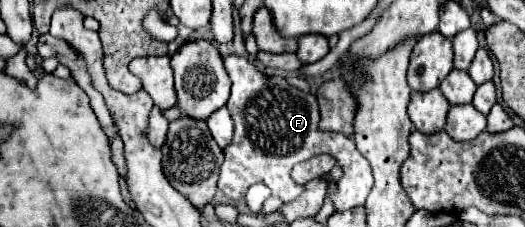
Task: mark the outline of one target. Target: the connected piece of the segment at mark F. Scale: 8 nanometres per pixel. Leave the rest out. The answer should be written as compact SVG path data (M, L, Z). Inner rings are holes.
M241 55L225 57L225 69L231 77L227 109L235 123L235 135L223 149L225 161L219 175L219 191L223 195L233 201L241 201L251 185L263 183L271 189L273 197L279 197L285 203L293 201L299 197L303 187L291 181L291 167L319 153L329 153L337 159L337 165L343 167L343 177L337 181L337 195L333 199L337 211L363 205L373 185L371 165L357 151L351 137L319 129L319 105L315 95L289 85L281 75L265 75L253 61Z

